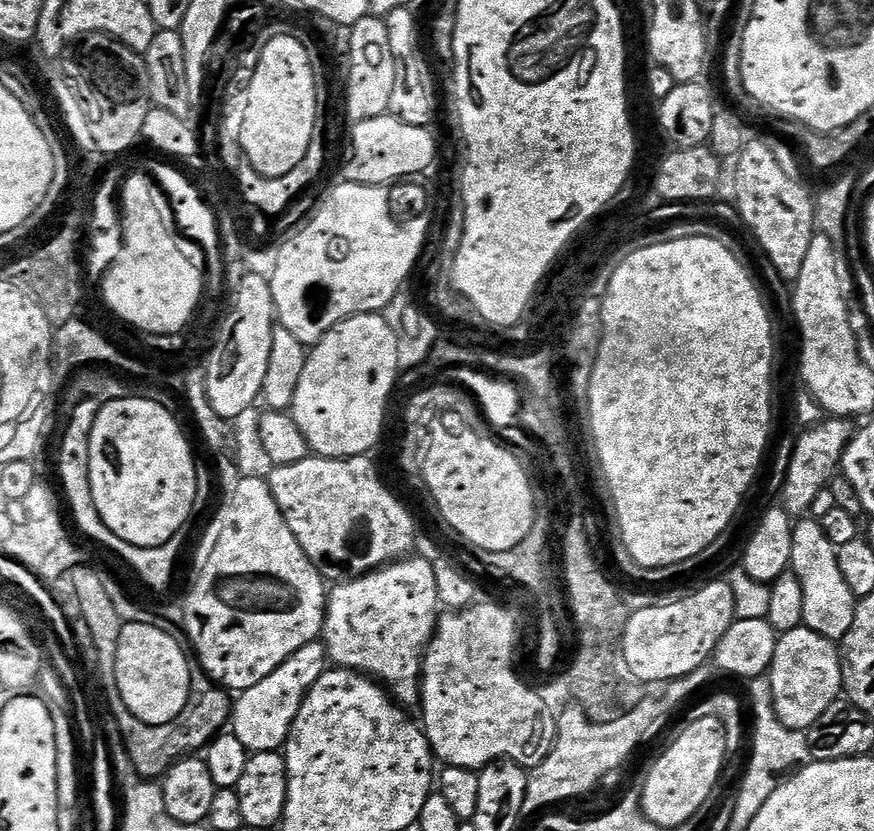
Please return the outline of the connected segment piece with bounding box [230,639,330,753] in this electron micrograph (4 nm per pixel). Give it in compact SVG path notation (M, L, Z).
M314 639L306 646L294 650L294 654L286 658L286 662L278 666L278 670L266 674L266 678L262 678L258 686L250 686L239 693L230 713L230 730L238 738L238 742L242 742L249 753L281 751L306 694L329 667L328 649L319 639Z

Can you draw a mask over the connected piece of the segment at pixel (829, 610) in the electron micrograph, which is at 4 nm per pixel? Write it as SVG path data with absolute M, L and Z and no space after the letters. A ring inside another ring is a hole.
M800 518L792 529L791 571L802 582L803 627L814 630L822 638L833 642L843 641L845 634L854 626L858 597L846 586L842 570L838 566L836 549L822 531L820 521L815 518Z

